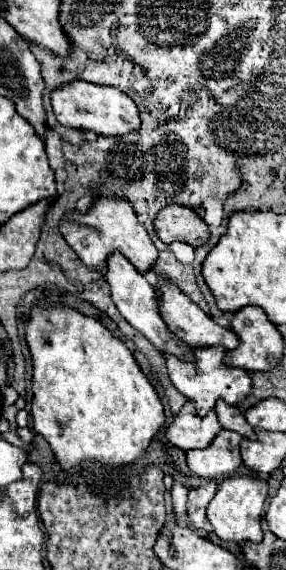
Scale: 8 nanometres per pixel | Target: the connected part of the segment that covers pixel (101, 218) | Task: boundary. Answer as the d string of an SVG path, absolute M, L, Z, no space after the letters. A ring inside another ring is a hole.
M99 195L97 199L93 199L87 213L79 213L79 211L65 213L63 219L59 221L59 231L63 233L65 241L73 247L73 251L79 255L79 259L87 267L93 267L95 271L105 271L105 259L113 251L123 253L141 273L153 267L153 263L157 261L157 249L153 241L149 239L145 227L137 221L135 209L125 199Z

